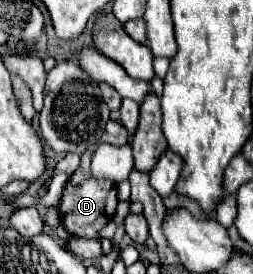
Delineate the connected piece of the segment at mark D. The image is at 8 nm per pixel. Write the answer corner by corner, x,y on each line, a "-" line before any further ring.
86,150
82,154
80,168
70,176
62,190
62,198
58,204
60,212
60,222
64,228
70,232
74,238
88,238
88,240
98,240
100,230
112,220
116,206
118,206
118,196
116,196
116,184
110,180
94,180
90,176
90,158
92,150

